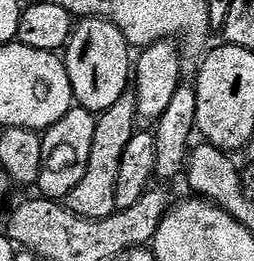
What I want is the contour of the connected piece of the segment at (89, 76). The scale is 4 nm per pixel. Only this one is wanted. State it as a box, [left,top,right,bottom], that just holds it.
[65,16,133,114]

